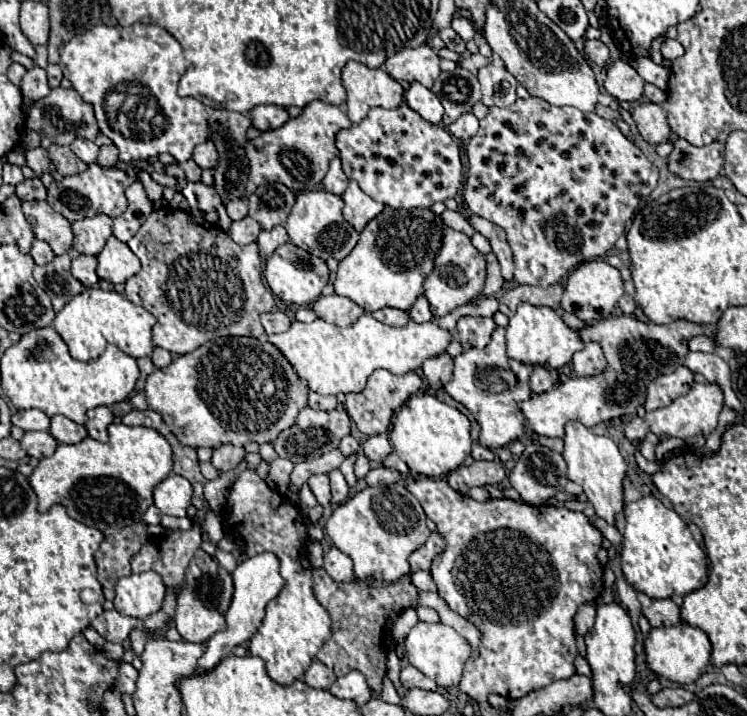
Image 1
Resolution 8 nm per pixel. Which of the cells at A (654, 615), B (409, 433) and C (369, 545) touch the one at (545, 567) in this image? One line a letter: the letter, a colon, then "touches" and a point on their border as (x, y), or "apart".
A: apart
B: touches (428, 476)
C: touches (416, 498)

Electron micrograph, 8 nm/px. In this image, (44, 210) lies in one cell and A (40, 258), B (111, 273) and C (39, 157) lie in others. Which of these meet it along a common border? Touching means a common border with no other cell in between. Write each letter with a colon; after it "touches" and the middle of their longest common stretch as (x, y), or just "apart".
A: touches (48, 244)
B: apart
C: apart

